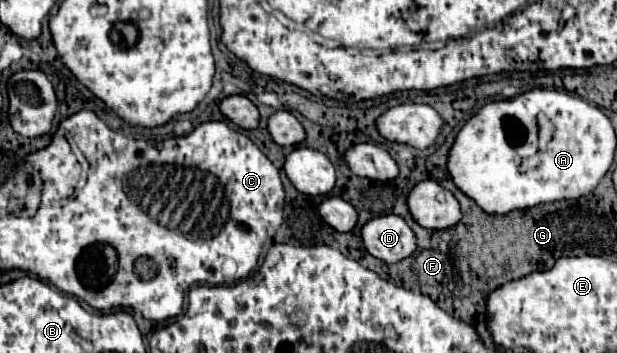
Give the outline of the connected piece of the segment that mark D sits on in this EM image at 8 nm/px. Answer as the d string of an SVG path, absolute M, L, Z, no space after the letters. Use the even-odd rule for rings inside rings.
M380 215L362 229L362 239L370 255L384 263L398 263L416 251L416 235L400 215Z

